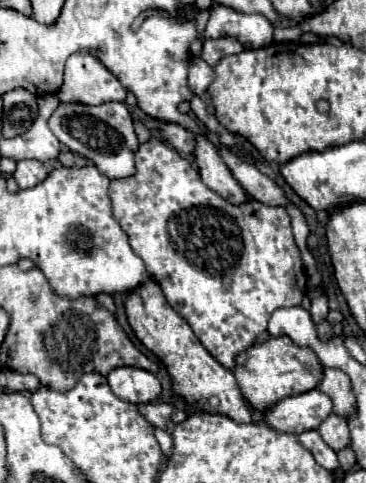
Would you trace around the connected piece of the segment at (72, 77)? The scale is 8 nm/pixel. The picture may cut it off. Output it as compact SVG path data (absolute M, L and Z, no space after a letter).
M73 54L65 66L65 82L57 92L61 102L83 102L83 104L105 104L111 100L123 102L127 90L119 78L113 76L99 58L91 54Z

